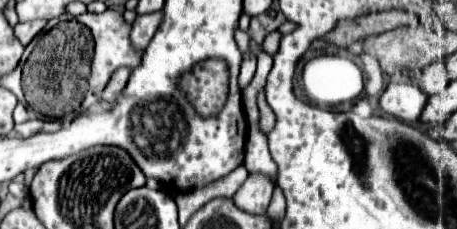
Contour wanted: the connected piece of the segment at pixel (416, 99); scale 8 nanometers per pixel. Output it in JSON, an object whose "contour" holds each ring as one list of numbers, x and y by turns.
{"contour":[[391,80,379,98,381,110,403,122,419,120,425,104,427,104,427,94,421,92,417,86,405,84,401,80]]}

